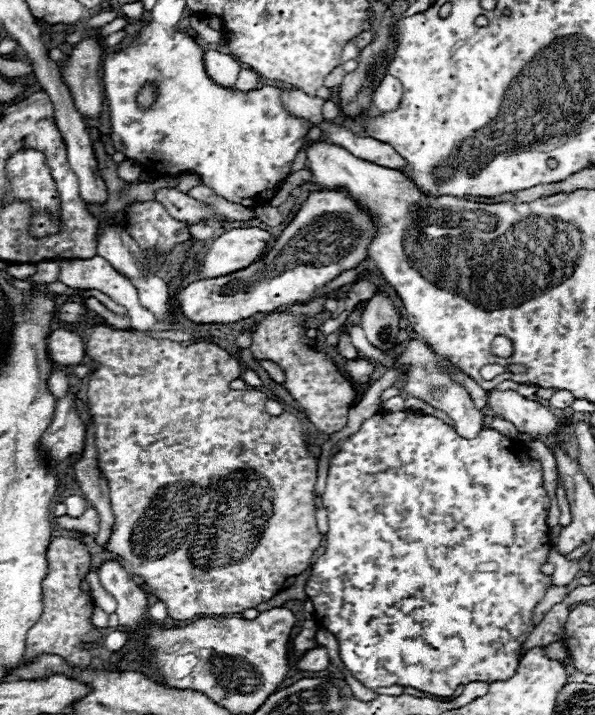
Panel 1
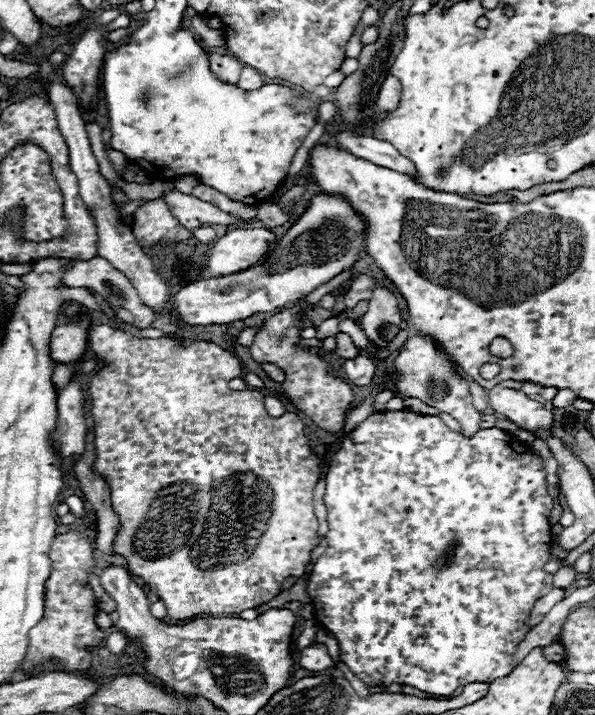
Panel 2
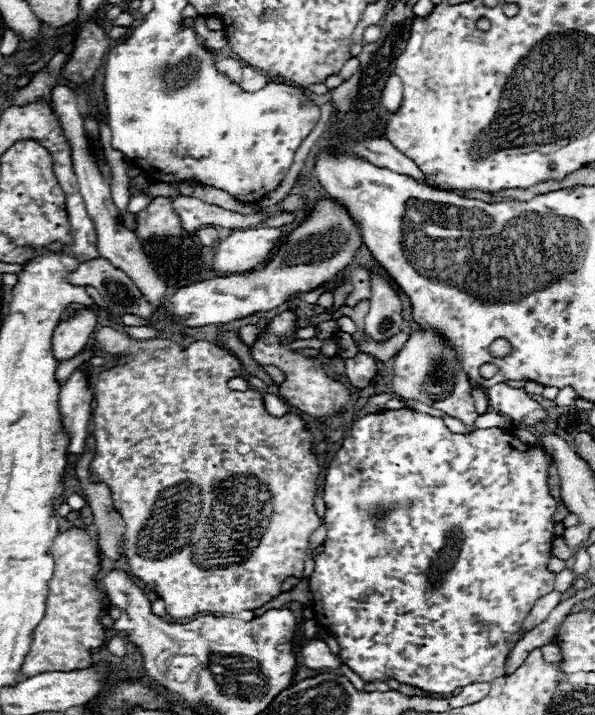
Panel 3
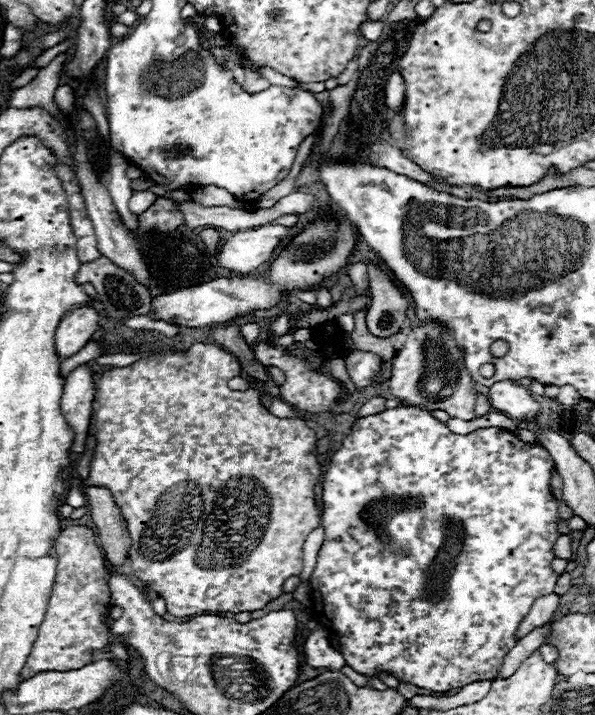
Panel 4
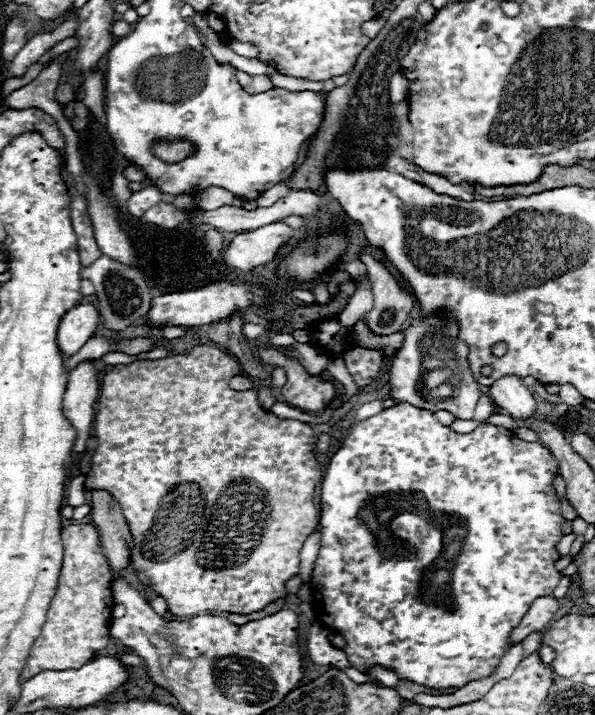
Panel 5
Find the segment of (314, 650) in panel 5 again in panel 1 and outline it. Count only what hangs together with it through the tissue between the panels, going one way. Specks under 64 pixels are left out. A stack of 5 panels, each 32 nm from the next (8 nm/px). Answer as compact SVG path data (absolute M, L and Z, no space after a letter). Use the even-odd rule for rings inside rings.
M316 646L312 650L308 650L298 662L298 670L310 670L310 672L318 672L318 670L326 670L330 664L330 658L326 654L324 646Z

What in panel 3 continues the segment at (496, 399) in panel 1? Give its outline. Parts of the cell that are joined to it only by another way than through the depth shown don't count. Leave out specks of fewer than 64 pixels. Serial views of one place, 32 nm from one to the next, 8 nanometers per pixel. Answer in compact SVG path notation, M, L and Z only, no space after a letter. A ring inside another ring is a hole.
M506 382L488 388L488 400L498 414L508 416L516 424L534 426L546 418L542 406L532 400L524 388L512 388Z

